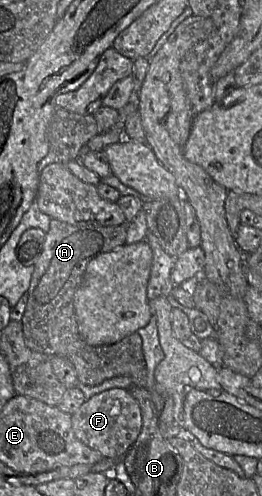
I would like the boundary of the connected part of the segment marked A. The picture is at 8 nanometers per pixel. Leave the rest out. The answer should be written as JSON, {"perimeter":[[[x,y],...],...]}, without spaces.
{"perimeter":[[[51,218],[41,255],[34,265],[28,289],[28,303],[21,319],[26,344],[32,350],[69,359],[74,365],[80,384],[94,386],[113,377],[127,376],[132,379],[132,385],[146,388],[147,371],[140,334],[136,331],[110,345],[90,345],[79,333],[74,311],[74,294],[82,282],[88,263],[97,255],[126,244],[126,236],[127,223],[110,226],[86,222],[69,224]]]}

